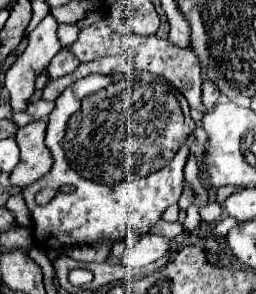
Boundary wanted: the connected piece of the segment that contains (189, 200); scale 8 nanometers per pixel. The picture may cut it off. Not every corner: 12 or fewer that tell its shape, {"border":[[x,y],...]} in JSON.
{"border":[[184,182],[184,192],[178,202],[180,210],[196,202],[196,194],[188,182]]}

